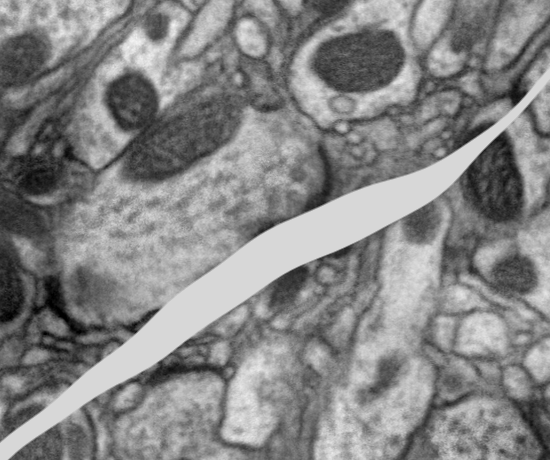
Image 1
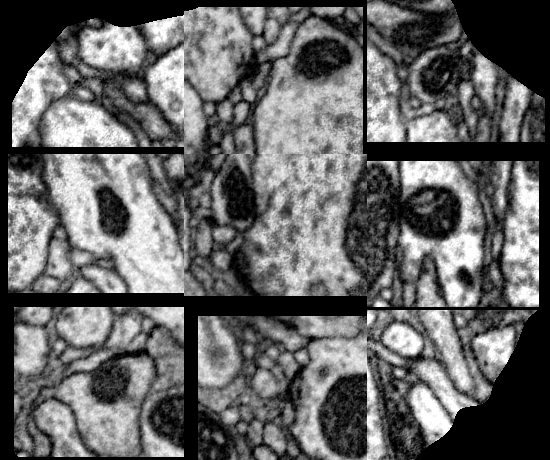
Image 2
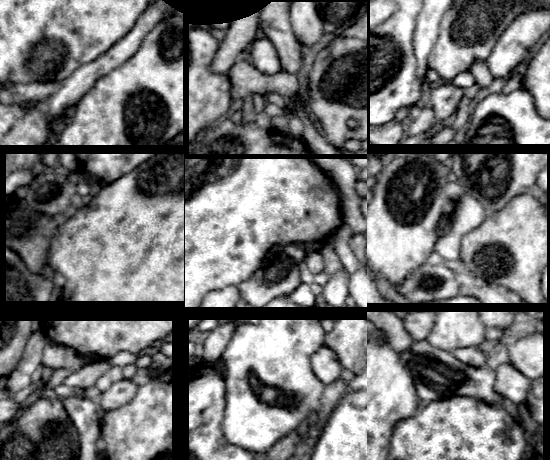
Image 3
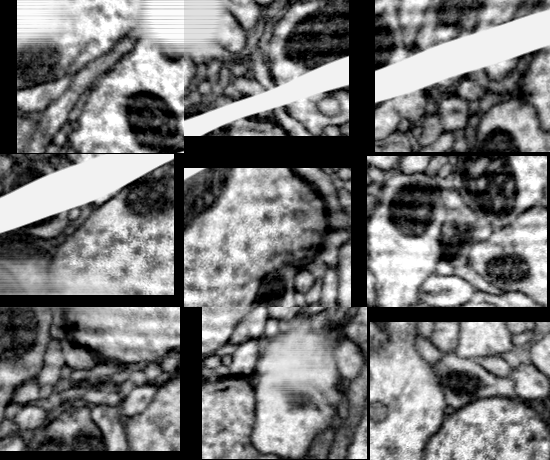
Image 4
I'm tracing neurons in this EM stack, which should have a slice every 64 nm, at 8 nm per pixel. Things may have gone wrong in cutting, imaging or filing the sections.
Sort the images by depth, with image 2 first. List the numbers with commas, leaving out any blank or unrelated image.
2, 1, 4, 3

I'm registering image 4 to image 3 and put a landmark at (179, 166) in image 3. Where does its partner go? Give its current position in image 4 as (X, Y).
(163, 180)

